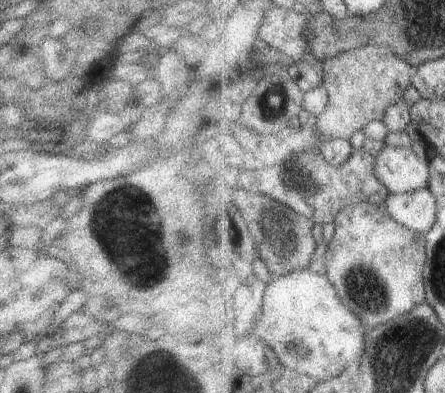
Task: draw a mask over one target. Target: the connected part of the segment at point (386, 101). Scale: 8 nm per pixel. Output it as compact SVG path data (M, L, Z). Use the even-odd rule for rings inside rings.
M363 45L322 61L321 64L325 73L323 86L329 94L329 104L318 118L316 128L324 138L328 138L328 128L330 132L343 132L347 137L360 131L368 122L383 121L391 104L402 100L417 72L416 67L381 45Z

